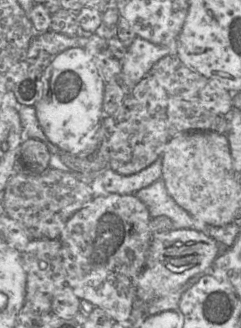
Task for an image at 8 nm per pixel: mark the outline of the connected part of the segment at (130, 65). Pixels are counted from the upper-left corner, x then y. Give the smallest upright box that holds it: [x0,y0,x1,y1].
[119,37,175,91]

